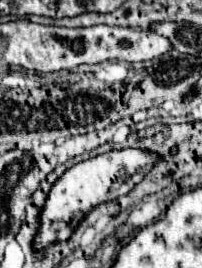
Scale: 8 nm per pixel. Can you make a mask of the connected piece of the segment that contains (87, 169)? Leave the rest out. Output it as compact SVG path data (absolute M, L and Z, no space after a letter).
M121 149L121 151L109 151L99 157L81 161L65 171L65 175L51 187L45 209L41 213L41 227L35 239L35 247L43 249L45 245L53 241L65 241L69 239L75 225L85 217L85 213L99 203L111 201L115 197L127 195L133 185L137 185L153 167L157 161L155 153L143 151L143 149Z

